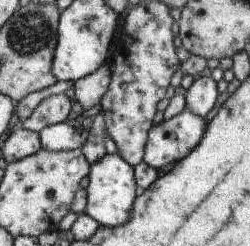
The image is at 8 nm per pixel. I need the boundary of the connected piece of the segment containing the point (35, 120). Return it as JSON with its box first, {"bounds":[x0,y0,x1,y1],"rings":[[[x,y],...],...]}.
{"bounds":[22,94,72,132],"rings":[[[66,94],[50,95],[43,99],[28,119],[23,121],[22,127],[33,132],[42,131],[45,127],[65,122],[72,106],[72,99]]]}

